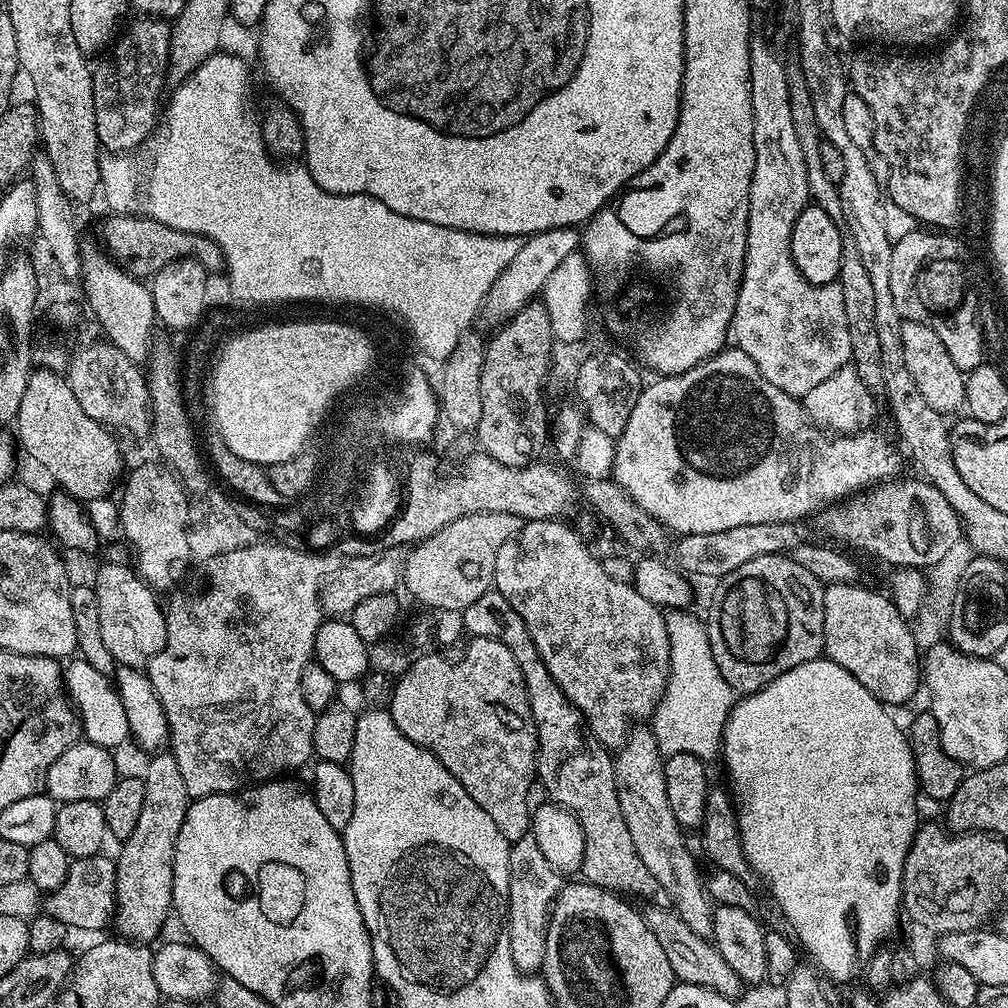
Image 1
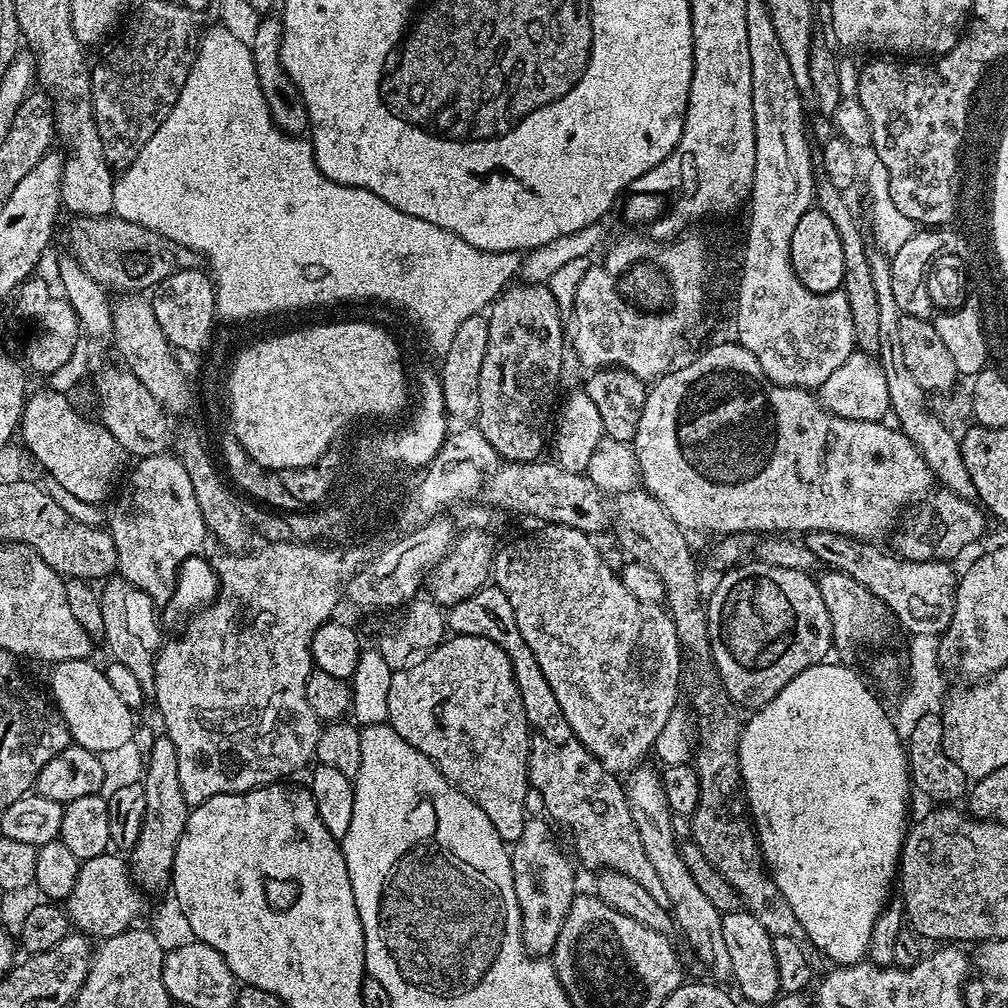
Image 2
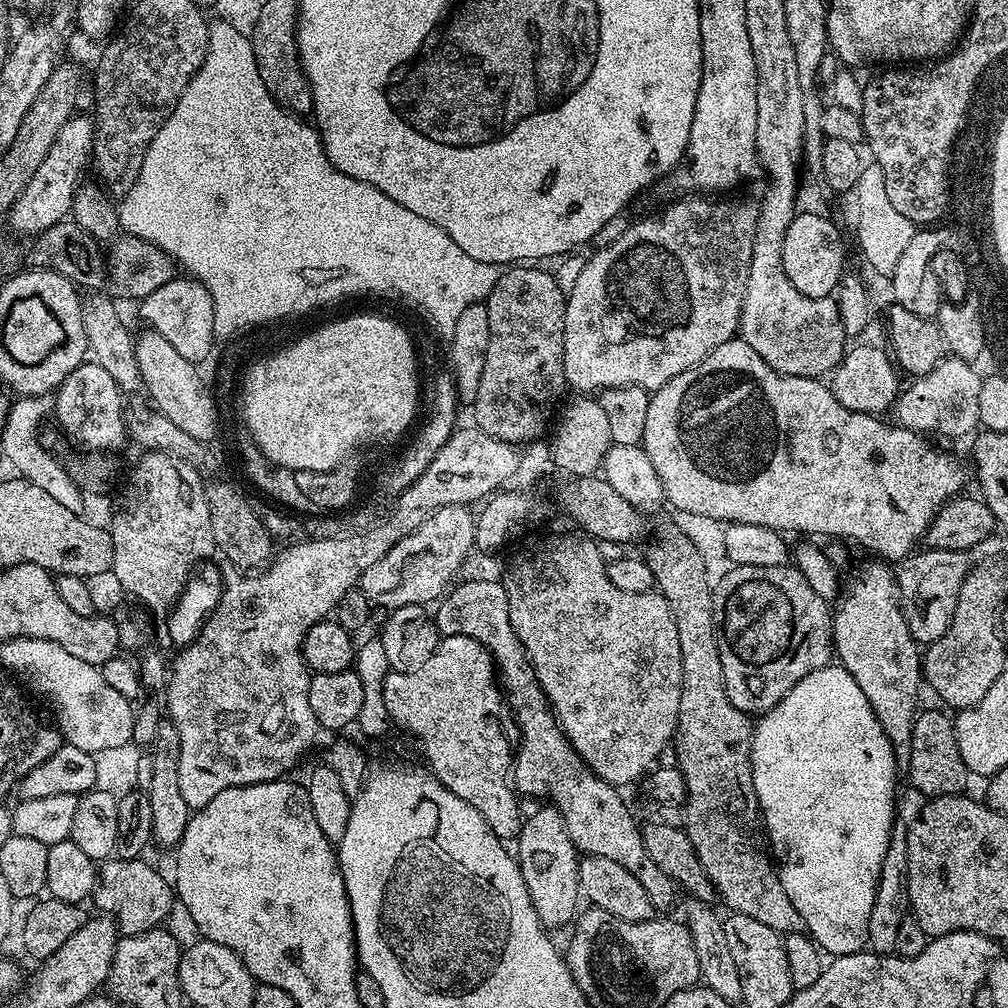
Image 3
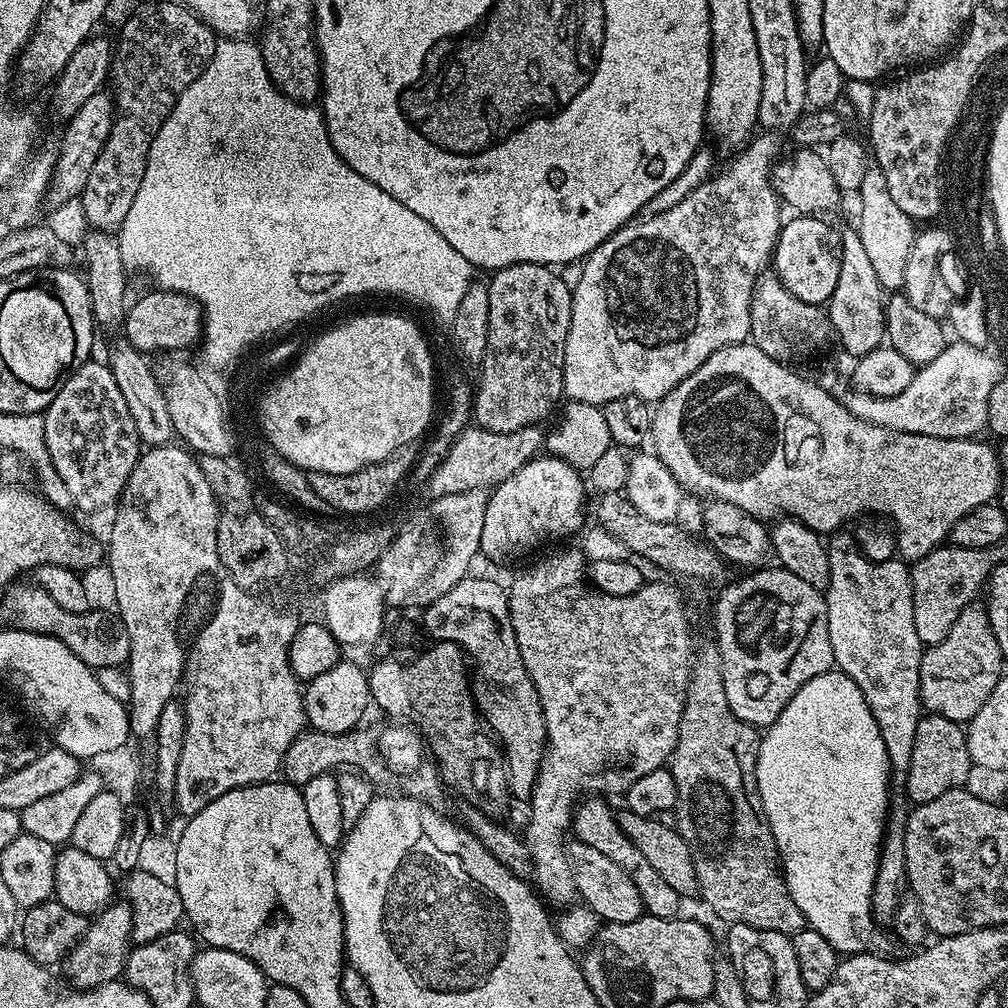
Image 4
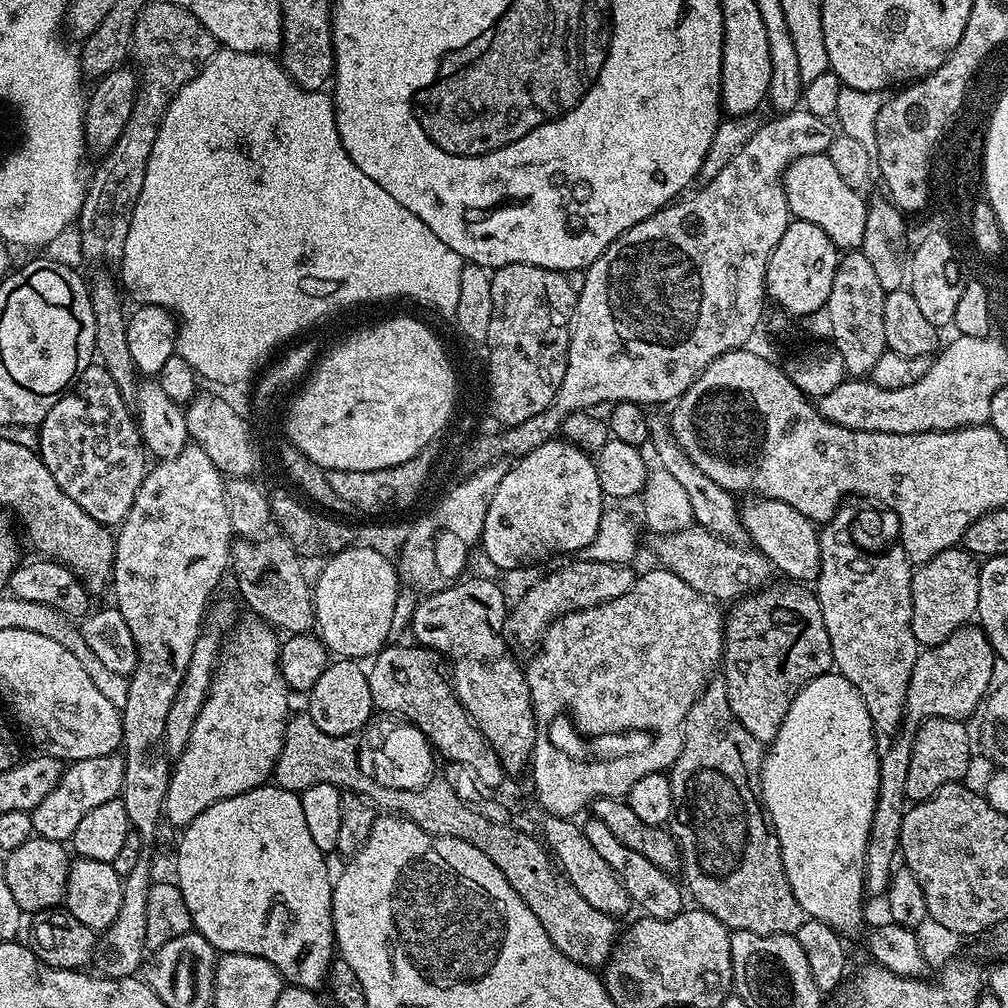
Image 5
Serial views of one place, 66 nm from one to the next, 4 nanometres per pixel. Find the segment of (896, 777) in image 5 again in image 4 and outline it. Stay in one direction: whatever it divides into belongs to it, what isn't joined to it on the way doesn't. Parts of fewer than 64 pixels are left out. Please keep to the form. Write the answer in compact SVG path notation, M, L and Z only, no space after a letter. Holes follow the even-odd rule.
M978 604L965 607L958 614L949 634L938 644L929 645L919 666L921 705L933 715L967 723L982 708L1004 674L1004 657L993 634L987 611Z

